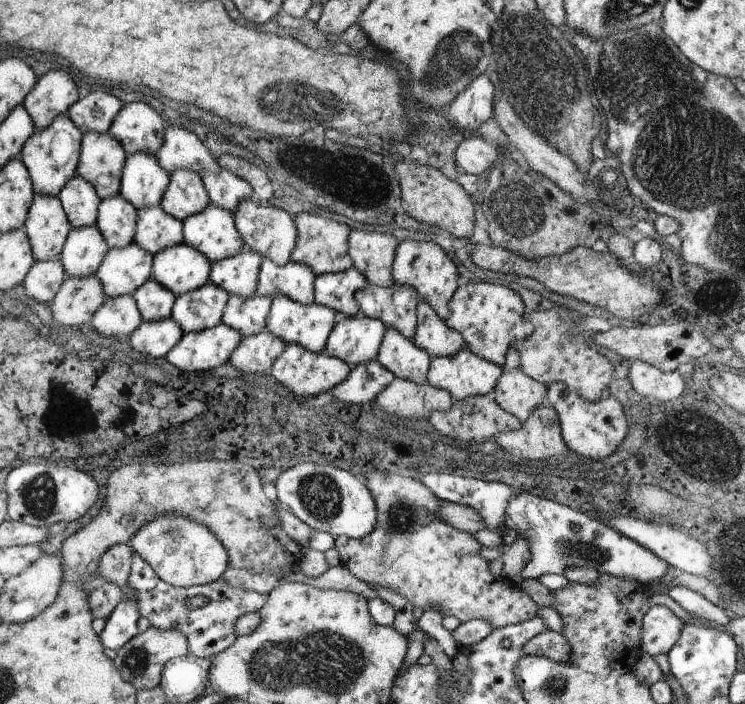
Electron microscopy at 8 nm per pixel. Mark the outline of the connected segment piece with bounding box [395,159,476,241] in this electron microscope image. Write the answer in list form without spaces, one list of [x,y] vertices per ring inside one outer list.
[[[409,159],[402,160],[395,166],[398,180],[402,189],[401,197],[408,206],[408,214],[418,220],[420,224],[438,226],[442,230],[448,230],[454,238],[473,241],[474,205],[469,195],[456,181],[449,179],[441,171],[433,167],[421,165],[419,162]]]

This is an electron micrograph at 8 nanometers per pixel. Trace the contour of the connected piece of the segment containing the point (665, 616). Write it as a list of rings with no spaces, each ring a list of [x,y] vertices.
[[[661,605],[651,606],[643,616],[641,626],[641,650],[650,656],[667,654],[678,642],[683,622],[670,608]]]

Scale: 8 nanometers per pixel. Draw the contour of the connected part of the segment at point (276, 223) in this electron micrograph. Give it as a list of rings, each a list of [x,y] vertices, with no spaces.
[[[242,199],[238,203],[234,217],[237,231],[246,248],[258,253],[262,258],[273,260],[277,265],[285,265],[290,261],[297,243],[297,226],[286,211],[265,203]]]

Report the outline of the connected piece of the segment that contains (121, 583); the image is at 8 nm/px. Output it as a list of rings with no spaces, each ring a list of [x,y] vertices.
[[[120,543],[111,546],[102,555],[100,566],[97,568],[98,575],[116,583],[120,588],[124,587],[132,571],[134,555],[135,550],[130,544]]]

